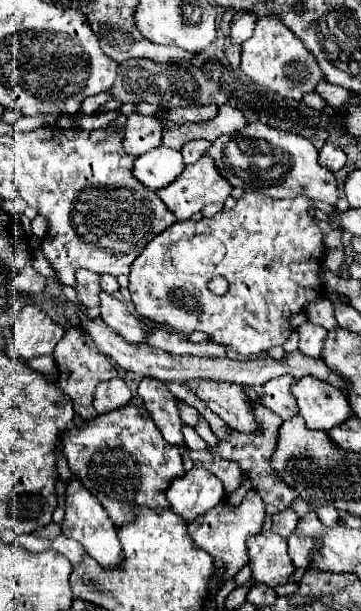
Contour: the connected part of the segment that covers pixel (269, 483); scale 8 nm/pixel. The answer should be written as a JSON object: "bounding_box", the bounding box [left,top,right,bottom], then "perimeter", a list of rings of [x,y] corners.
{"bounding_box":[208,402,296,516],"perimeter":[[[252,402],[252,408],[254,408],[254,416],[258,418],[258,424],[262,428],[256,434],[242,434],[242,432],[230,428],[228,438],[218,440],[218,444],[214,448],[208,448],[208,452],[214,454],[214,456],[222,456],[224,460],[236,462],[240,466],[240,470],[244,472],[242,484],[232,492],[224,492],[224,502],[228,506],[238,506],[242,502],[242,498],[246,496],[246,492],[254,490],[254,492],[260,494],[260,498],[264,500],[266,512],[272,516],[272,514],[278,514],[284,508],[288,508],[290,502],[296,498],[294,492],[290,492],[290,488],[286,488],[286,484],[282,484],[282,480],[278,480],[278,476],[274,476],[274,470],[270,468],[270,456],[272,456],[274,444],[278,440],[278,430],[282,426],[282,418],[278,418],[268,408],[262,408],[262,404],[258,404],[258,402]]]}

